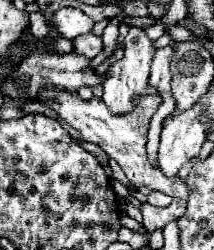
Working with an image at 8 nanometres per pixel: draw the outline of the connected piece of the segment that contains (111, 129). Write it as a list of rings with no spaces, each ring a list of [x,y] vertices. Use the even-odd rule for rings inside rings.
[[[43,88],[39,92],[39,98],[43,104],[47,104],[49,108],[57,110],[59,116],[69,122],[73,128],[77,128],[83,136],[83,140],[93,142],[97,146],[103,148],[103,152],[107,152],[109,158],[115,158],[117,164],[123,168],[125,176],[129,178],[129,182],[133,182],[137,188],[141,186],[149,186],[157,192],[163,192],[171,198],[187,198],[187,186],[185,182],[175,176],[175,178],[167,178],[163,174],[163,170],[159,168],[159,164],[149,162],[147,158],[147,132],[149,132],[149,122],[151,116],[155,114],[155,110],[161,104],[161,96],[145,96],[145,98],[137,98],[135,100],[135,110],[131,114],[123,114],[123,116],[111,116],[107,106],[99,100],[91,100],[91,102],[83,102],[79,98],[77,92],[67,92],[67,90],[59,90],[59,88]]]

